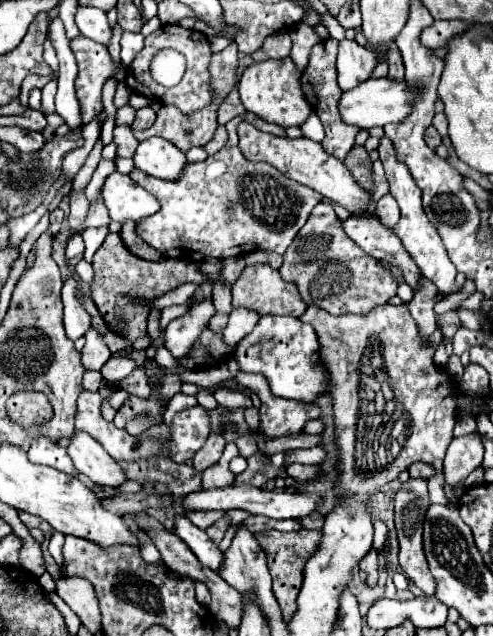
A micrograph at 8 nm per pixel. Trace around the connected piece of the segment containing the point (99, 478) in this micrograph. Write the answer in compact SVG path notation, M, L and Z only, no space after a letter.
M75 431L69 439L67 453L73 459L75 469L97 485L115 489L127 479L117 461L109 457L109 453L89 433Z

